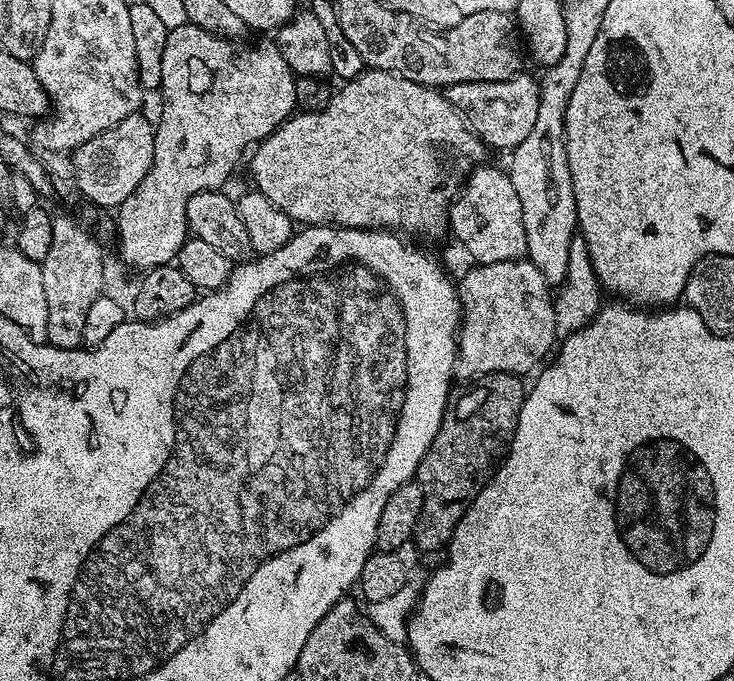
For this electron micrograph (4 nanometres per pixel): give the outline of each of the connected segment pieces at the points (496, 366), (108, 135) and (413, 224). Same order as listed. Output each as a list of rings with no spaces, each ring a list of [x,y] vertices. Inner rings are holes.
[[[521,258],[510,262],[476,264],[458,280],[458,295],[462,305],[462,327],[458,333],[457,377],[479,378],[491,372],[525,374],[532,367],[535,369],[544,355],[547,357],[553,351],[558,340],[554,326],[554,292],[542,270],[538,270],[531,260]]]
[[[137,114],[122,118],[122,122],[110,126],[102,134],[94,134],[90,142],[82,142],[70,156],[76,171],[77,190],[100,208],[119,209],[120,204],[138,190],[138,182],[146,178],[154,162],[155,137],[153,121],[148,121],[144,114]]]
[[[368,68],[358,78],[341,83],[333,91],[330,102],[317,112],[300,112],[293,114],[270,133],[265,140],[255,145],[252,156],[252,180],[255,191],[261,192],[280,212],[284,212],[293,222],[300,226],[335,226],[337,228],[364,228],[367,230],[399,230],[412,236],[440,236],[449,231],[448,209],[460,191],[467,175],[473,168],[483,165],[486,146],[476,137],[476,133],[468,127],[468,121],[448,100],[443,91],[429,88],[427,84],[419,84],[377,68]]]

